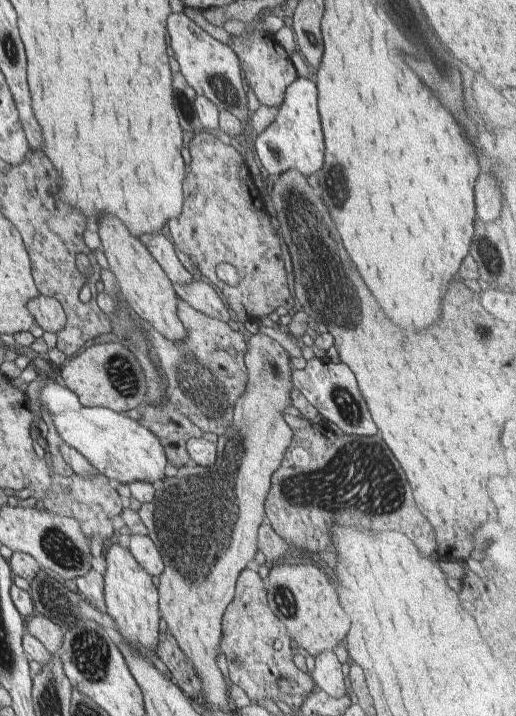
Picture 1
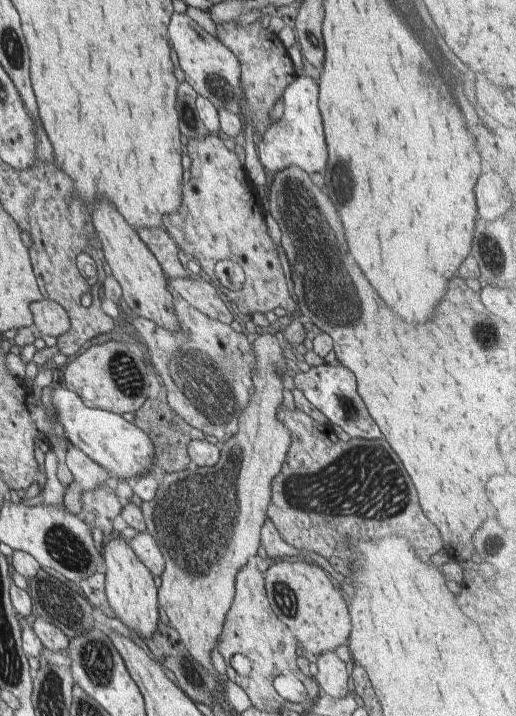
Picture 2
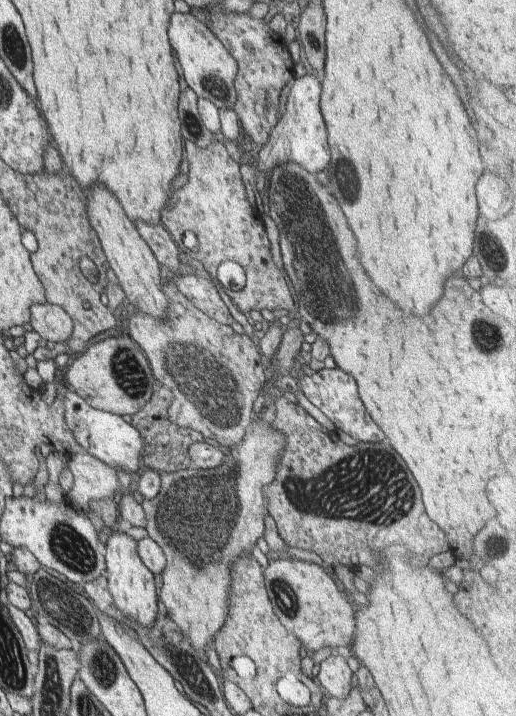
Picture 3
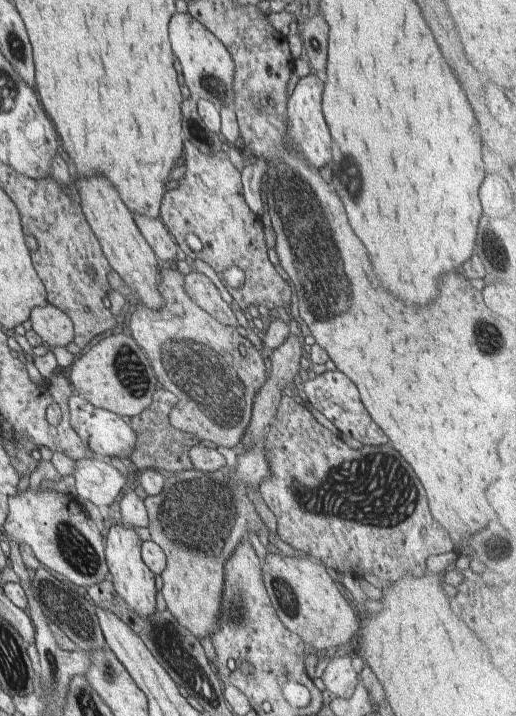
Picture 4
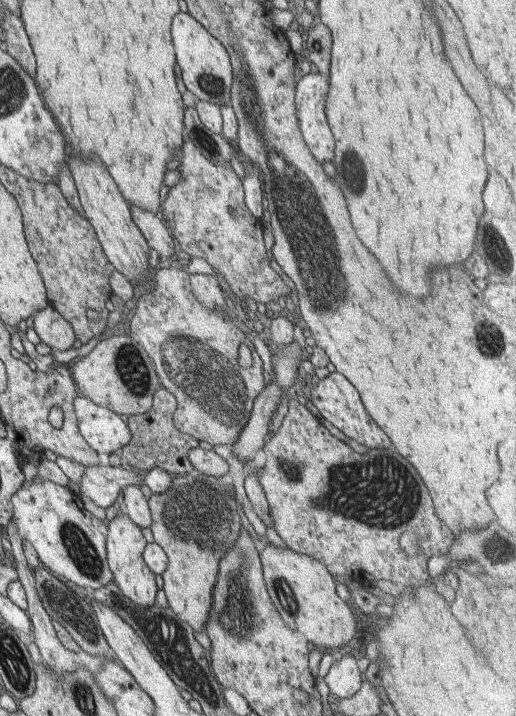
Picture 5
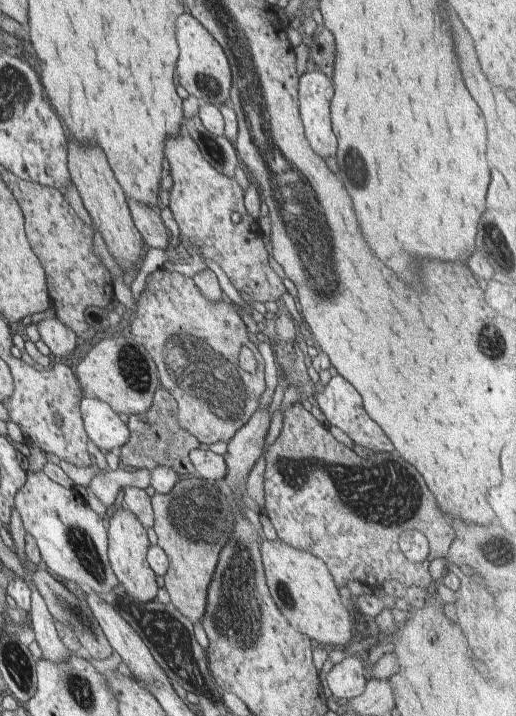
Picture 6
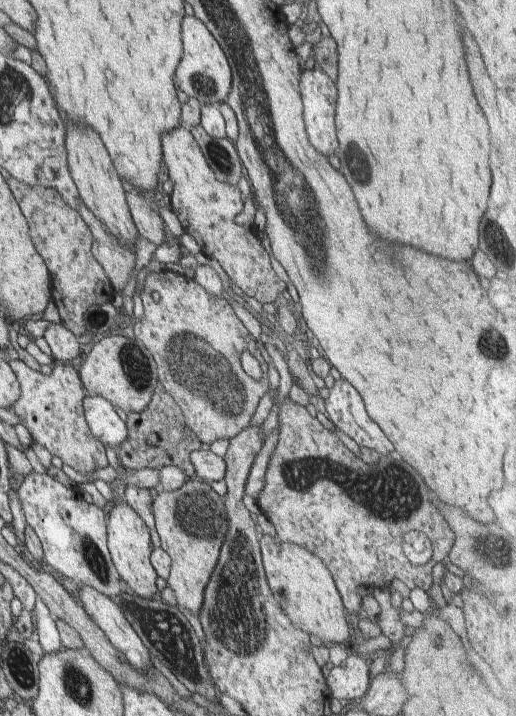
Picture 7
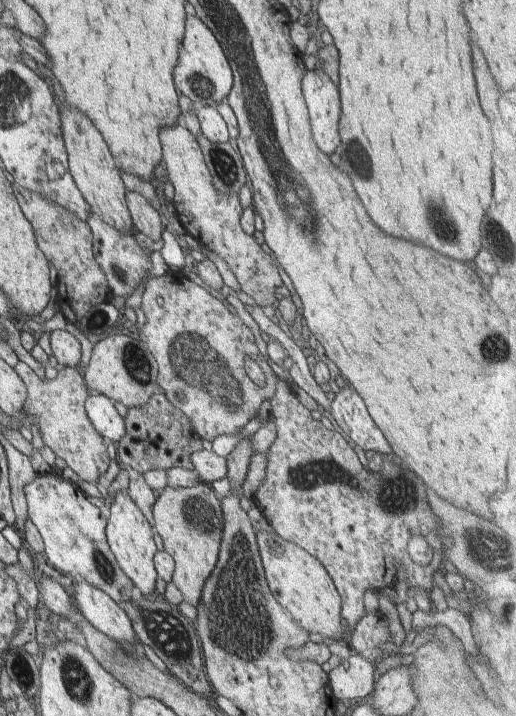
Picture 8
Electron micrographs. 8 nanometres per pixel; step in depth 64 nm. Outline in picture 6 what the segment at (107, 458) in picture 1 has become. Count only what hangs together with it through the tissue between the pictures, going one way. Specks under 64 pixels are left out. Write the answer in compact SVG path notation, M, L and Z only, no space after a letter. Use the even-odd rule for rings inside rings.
M84 397L80 410L87 435L105 454L119 451L129 441L128 425L122 422L107 402L99 398Z

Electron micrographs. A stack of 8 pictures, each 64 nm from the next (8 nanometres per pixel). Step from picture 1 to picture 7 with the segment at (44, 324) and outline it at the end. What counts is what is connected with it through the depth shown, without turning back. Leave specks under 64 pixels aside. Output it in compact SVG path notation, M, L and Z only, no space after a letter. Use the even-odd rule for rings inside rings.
M52 323L43 337L53 352L54 362L73 364L81 359L82 345L78 343L77 336L70 329L66 329L63 324Z

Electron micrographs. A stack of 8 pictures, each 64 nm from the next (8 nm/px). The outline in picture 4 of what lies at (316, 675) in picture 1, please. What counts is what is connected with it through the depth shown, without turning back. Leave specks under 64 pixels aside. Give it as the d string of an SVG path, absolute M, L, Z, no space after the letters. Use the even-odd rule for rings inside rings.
M348 654L330 659L321 677L326 688L342 699L352 698L356 685L360 683L358 673L352 667L352 657L353 654Z

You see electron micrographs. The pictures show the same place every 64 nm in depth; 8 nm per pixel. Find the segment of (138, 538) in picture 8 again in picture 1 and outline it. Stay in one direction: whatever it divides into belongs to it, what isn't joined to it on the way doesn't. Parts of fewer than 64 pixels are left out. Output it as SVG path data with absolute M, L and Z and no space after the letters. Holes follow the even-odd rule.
M117 541L109 544L106 553L107 569L103 576L103 593L107 614L118 625L122 640L138 649L146 658L147 650L153 651L158 644L160 630L159 594L152 583L152 577L134 558L129 549L122 547Z

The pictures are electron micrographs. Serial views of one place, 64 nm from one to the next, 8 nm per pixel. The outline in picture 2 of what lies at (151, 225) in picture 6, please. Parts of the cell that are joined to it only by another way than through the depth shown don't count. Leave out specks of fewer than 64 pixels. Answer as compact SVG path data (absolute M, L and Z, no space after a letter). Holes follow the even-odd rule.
M160 228L136 230L152 254L158 259L169 280L188 277L186 265L179 258L179 248L170 234Z

